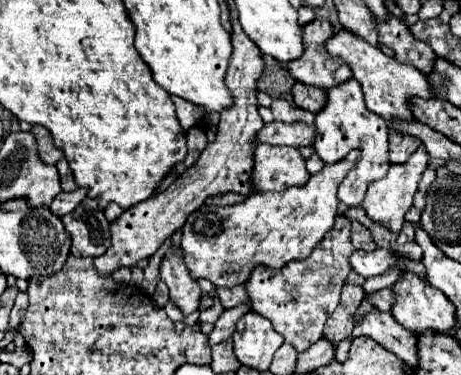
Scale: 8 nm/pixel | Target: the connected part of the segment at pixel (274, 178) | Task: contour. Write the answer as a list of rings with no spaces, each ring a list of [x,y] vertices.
[[[259,143],[255,147],[255,191],[285,191],[293,185],[305,185],[309,173],[305,169],[305,159],[295,147],[273,147]]]

